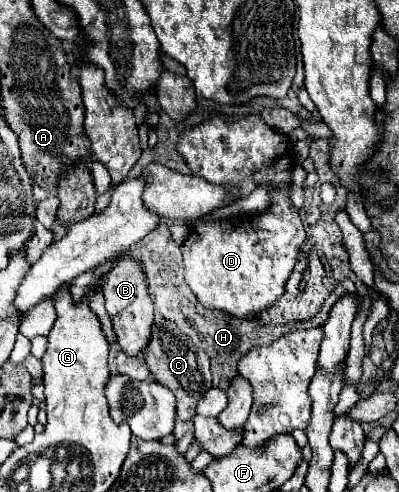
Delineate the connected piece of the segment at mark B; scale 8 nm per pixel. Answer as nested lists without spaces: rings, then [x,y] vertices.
[[[121,257],[121,261],[117,261],[117,265],[109,271],[109,277],[105,277],[103,281],[103,295],[105,309],[113,321],[121,351],[129,357],[141,357],[149,345],[151,333],[151,295],[147,289],[147,277],[143,267],[129,257]]]

